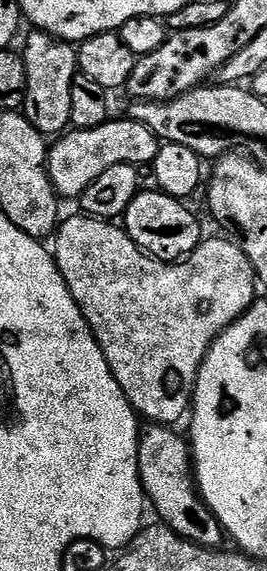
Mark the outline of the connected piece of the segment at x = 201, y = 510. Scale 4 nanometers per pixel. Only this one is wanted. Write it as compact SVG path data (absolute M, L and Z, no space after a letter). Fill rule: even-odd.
M149 424L140 434L140 483L144 487L145 498L156 508L159 520L170 526L178 535L182 535L188 541L192 541L207 549L221 550L225 545L226 537L220 525L219 519L212 514L210 507L204 498L200 496L196 488L196 479L192 468L192 451L187 440L184 441L176 434L175 428L166 425Z

